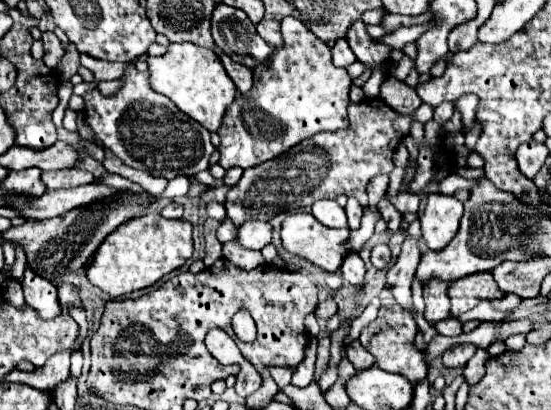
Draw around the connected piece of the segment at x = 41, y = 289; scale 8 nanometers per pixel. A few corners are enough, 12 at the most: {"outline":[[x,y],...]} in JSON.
{"outline":[[25,266],[25,302],[45,320],[59,314],[55,284]]}

